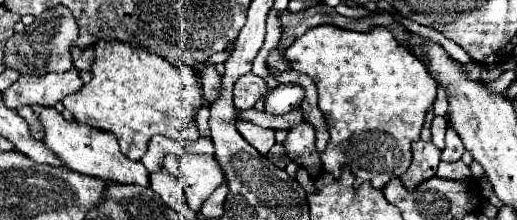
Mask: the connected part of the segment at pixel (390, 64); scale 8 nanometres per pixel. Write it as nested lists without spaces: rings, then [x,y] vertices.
[[[320,25],[302,37],[298,37],[284,55],[292,59],[292,69],[308,73],[318,87],[320,109],[328,123],[330,141],[320,153],[324,171],[340,177],[342,169],[348,167],[356,175],[356,185],[370,181],[376,189],[382,189],[392,177],[400,177],[412,163],[410,143],[420,139],[420,129],[428,107],[436,101],[438,83],[428,75],[416,55],[400,45],[386,27],[376,27],[370,33],[346,31],[334,25]]]

